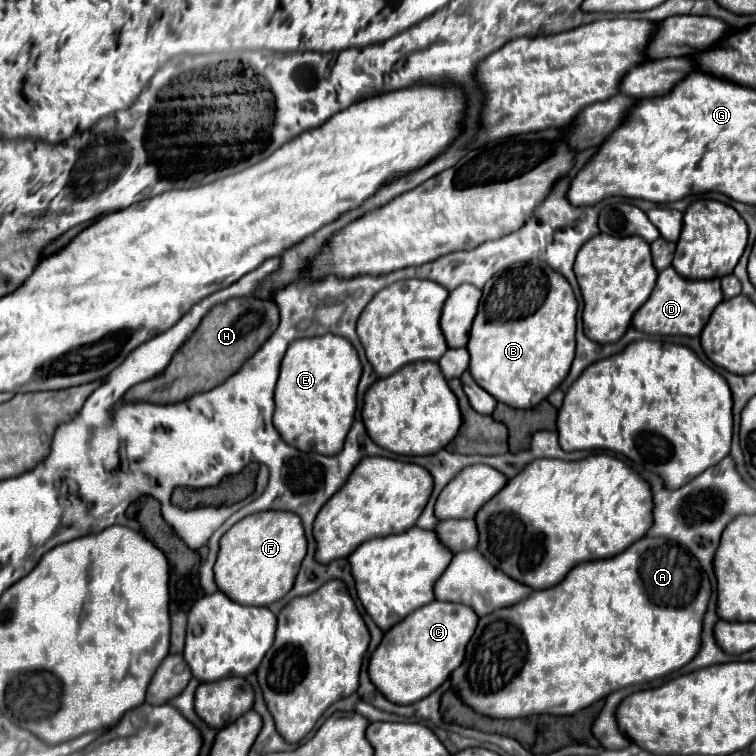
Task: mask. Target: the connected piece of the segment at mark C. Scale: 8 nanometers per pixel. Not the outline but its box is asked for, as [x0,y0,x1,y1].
[370,601,478,705]

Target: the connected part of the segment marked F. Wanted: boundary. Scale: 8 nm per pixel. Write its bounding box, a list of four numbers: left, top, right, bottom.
[214,511,308,605]

